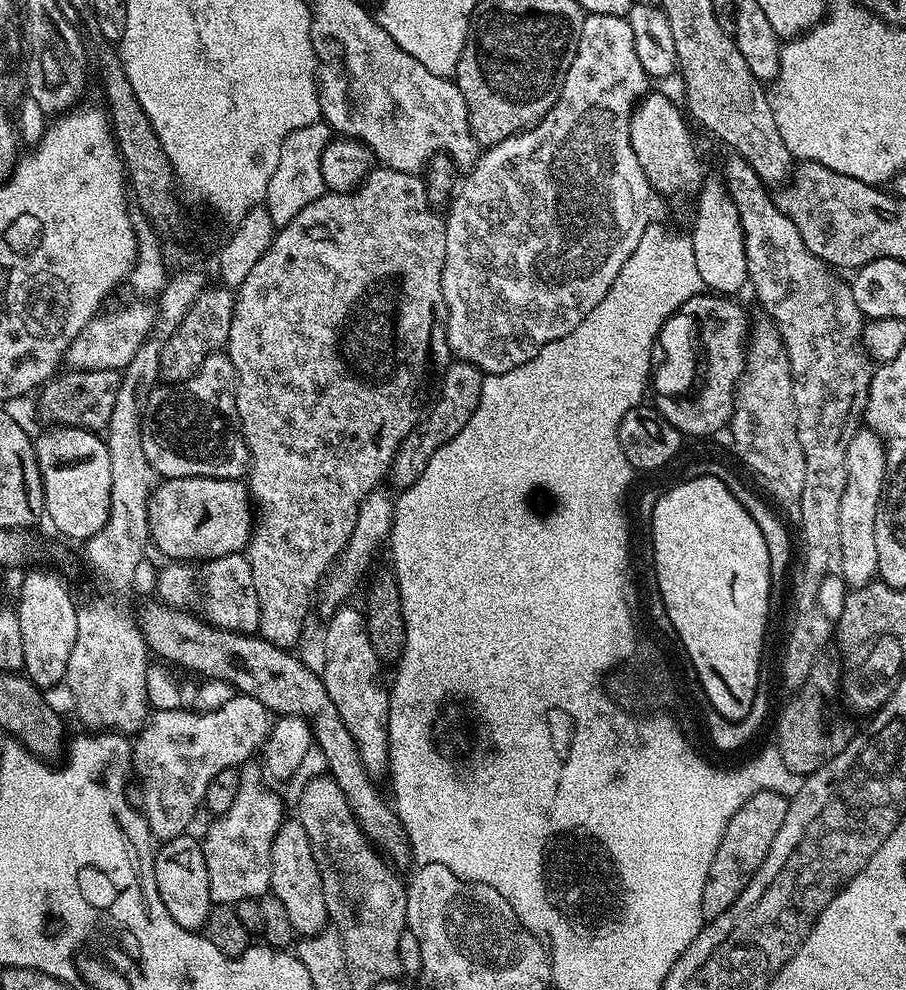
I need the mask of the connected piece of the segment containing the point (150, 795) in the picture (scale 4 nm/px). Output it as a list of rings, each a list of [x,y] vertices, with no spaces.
[[[243,694],[233,695],[230,702],[226,702],[226,706],[218,706],[218,710],[213,712],[197,712],[195,710],[187,710],[184,712],[183,707],[176,709],[162,711],[153,711],[150,719],[147,723],[140,728],[138,735],[135,737],[132,744],[132,766],[134,769],[134,780],[140,783],[140,800],[138,799],[139,807],[142,809],[146,822],[148,823],[149,830],[152,831],[153,837],[157,841],[163,842],[165,840],[173,840],[175,836],[185,835],[189,831],[188,828],[192,824],[192,819],[196,816],[196,811],[201,811],[204,803],[204,795],[206,794],[206,786],[210,786],[210,778],[214,778],[214,774],[218,774],[222,770],[227,768],[236,768],[237,766],[243,766],[251,761],[253,757],[261,751],[261,747],[265,740],[269,739],[270,732],[268,727],[271,726],[273,717],[270,715],[268,708],[262,703],[258,702],[252,696],[246,696]]]

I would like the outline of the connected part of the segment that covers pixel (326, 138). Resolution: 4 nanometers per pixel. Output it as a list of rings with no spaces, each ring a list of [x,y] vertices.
[[[317,122],[294,130],[282,142],[278,167],[274,169],[274,178],[270,178],[270,186],[262,201],[276,226],[288,224],[294,214],[300,213],[305,206],[310,206],[310,202],[324,195],[326,189],[322,176],[322,154],[333,139],[332,129],[323,122]]]

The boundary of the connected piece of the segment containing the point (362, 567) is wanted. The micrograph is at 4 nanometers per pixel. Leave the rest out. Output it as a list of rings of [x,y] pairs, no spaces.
[[[377,486],[371,492],[366,493],[362,502],[356,507],[356,521],[354,530],[346,542],[346,546],[340,555],[332,561],[332,567],[324,573],[322,583],[318,588],[318,602],[320,598],[321,617],[327,618],[345,603],[344,600],[356,588],[360,575],[372,564],[376,551],[385,547],[386,541],[392,534],[392,513],[394,511],[394,500],[390,495],[383,492],[383,487]]]

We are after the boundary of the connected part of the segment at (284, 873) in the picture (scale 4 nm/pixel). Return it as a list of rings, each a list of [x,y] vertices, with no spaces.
[[[298,818],[285,819],[274,836],[270,847],[270,882],[270,892],[283,903],[297,937],[313,936],[329,927],[326,894],[322,894],[322,874],[318,874],[318,862],[314,862],[306,826],[302,826]]]

